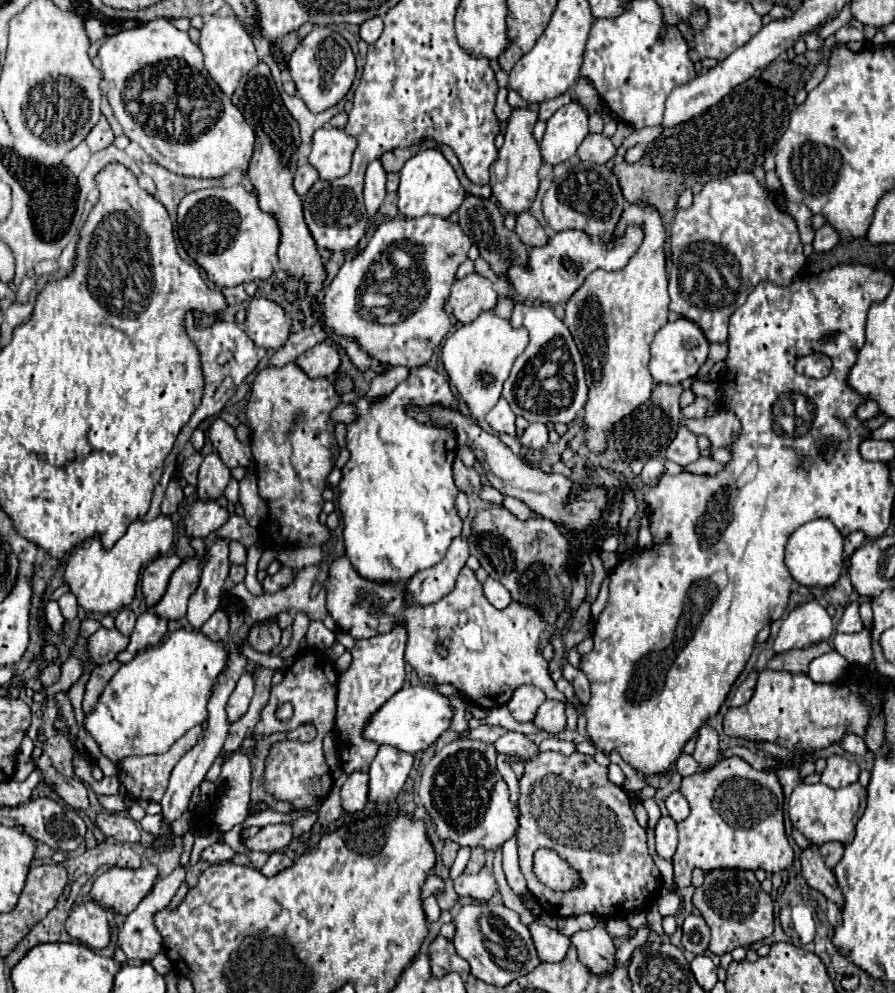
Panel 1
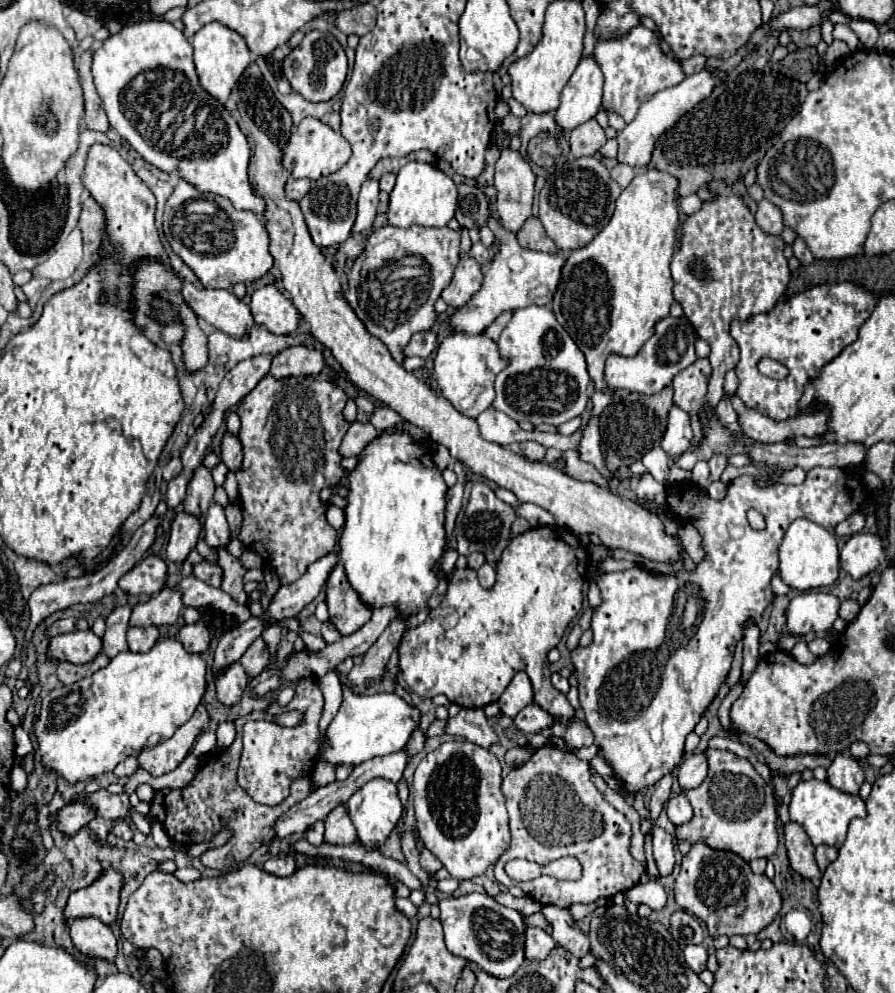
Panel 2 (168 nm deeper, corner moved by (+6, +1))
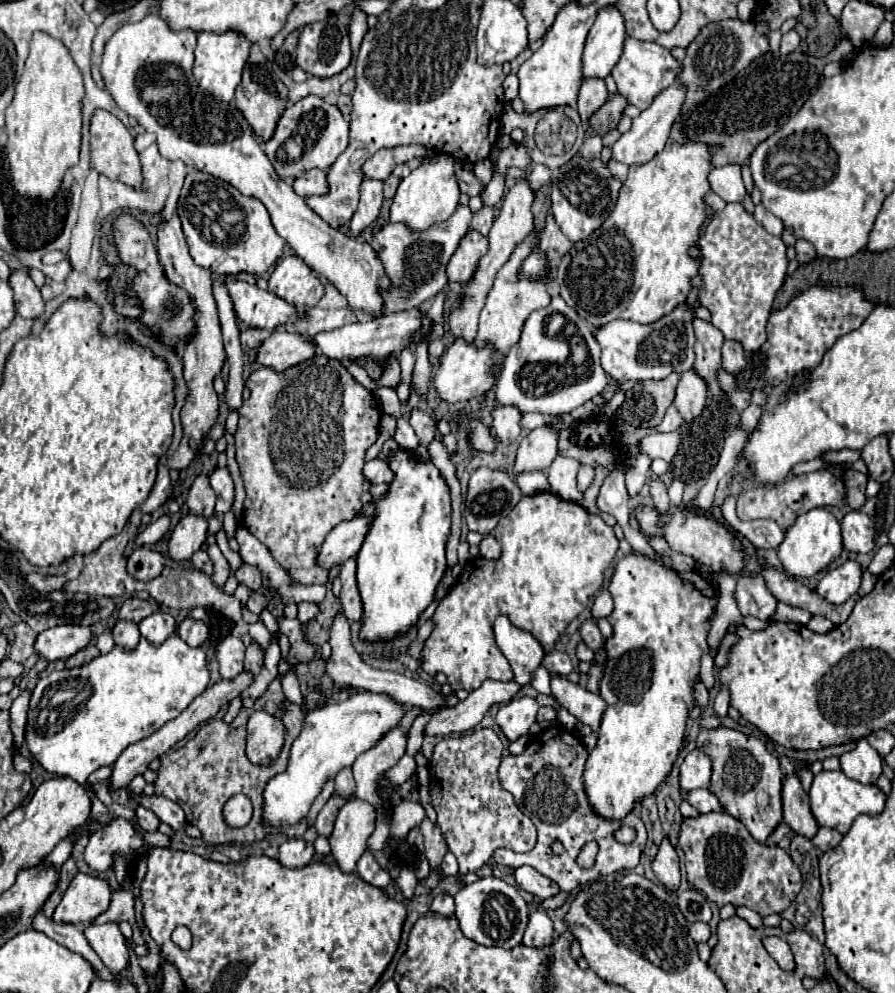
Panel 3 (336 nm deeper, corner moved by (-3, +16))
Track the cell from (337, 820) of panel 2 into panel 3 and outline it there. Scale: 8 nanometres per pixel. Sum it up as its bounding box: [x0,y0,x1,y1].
[329,800,375,872]

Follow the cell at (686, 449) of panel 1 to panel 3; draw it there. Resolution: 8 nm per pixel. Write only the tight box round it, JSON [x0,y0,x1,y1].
[673,370,707,422]

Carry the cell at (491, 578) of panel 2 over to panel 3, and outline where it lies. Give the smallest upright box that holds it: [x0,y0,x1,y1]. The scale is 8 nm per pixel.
[479,534,501,560]

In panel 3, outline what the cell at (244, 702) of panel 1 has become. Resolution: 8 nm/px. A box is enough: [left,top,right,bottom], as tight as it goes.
[217,636,245,680]

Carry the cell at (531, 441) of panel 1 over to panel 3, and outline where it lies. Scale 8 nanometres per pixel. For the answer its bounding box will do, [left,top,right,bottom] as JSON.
[513,428,557,474]

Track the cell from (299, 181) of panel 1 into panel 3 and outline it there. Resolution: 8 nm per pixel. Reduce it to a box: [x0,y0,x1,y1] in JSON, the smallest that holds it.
[293,168,327,196]

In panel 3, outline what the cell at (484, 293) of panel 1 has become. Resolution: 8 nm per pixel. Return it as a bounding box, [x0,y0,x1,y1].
[447,230,489,284]

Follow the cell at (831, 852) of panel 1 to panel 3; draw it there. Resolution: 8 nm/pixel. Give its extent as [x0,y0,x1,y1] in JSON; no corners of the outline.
[813,828,843,852]

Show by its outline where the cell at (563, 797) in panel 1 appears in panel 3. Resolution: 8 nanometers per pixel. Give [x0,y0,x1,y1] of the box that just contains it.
[493,724,647,892]

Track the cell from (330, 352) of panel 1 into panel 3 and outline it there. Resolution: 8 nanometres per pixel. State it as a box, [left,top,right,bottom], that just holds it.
[257,330,315,372]

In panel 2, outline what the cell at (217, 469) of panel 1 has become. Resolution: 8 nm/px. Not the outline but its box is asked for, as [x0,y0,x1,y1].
[184,465,214,517]

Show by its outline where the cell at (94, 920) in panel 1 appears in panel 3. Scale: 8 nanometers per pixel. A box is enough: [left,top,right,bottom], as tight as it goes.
[83,922,129,972]

